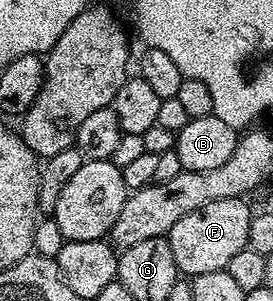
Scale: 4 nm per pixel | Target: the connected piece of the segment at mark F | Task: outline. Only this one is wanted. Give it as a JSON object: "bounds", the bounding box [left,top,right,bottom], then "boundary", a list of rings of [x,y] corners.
{"bounds":[166,198,253,276],"boundary":[[[244,198],[214,200],[187,216],[182,216],[166,235],[170,252],[174,252],[174,264],[184,276],[195,276],[202,272],[218,272],[228,269],[230,259],[245,250],[250,236],[250,220],[253,207],[247,206]]]}

